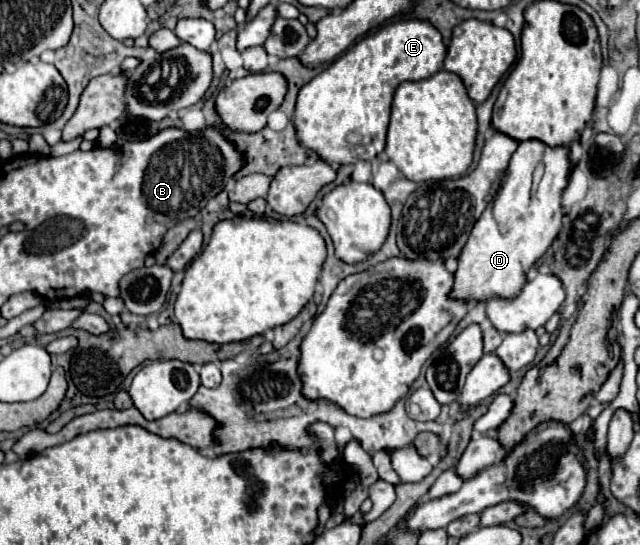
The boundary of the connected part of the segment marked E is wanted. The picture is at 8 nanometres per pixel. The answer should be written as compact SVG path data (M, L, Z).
M401 19L351 45L319 75L301 87L293 125L301 145L319 153L331 165L355 163L375 139L385 143L393 93L403 81L419 81L443 67L447 47L441 33L423 19Z

